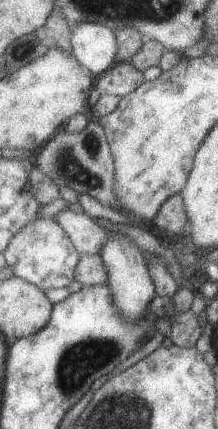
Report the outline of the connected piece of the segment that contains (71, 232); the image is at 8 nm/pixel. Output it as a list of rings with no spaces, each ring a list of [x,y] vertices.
[[[65,208],[55,214],[53,219],[67,234],[79,255],[98,255],[101,242],[109,231],[97,225],[92,217]]]

